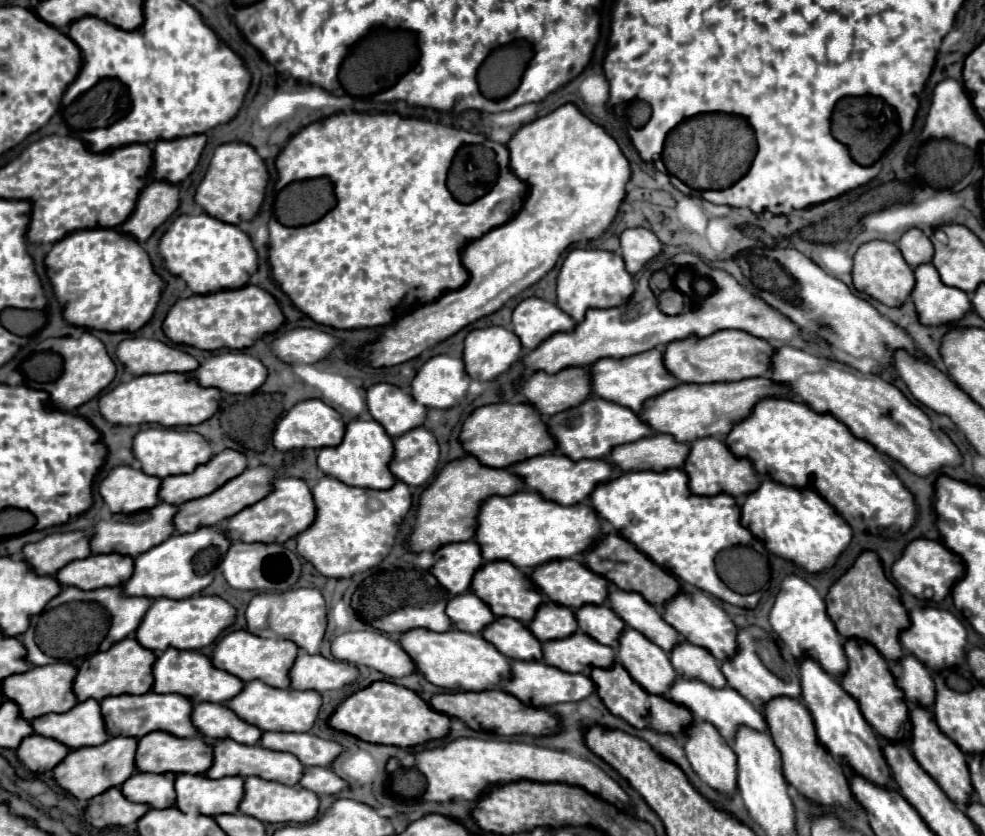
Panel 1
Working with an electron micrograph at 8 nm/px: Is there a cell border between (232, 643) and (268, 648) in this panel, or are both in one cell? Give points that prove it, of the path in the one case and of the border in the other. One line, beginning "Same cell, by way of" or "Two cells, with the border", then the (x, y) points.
Same cell, by way of (236, 641), (242, 656)

